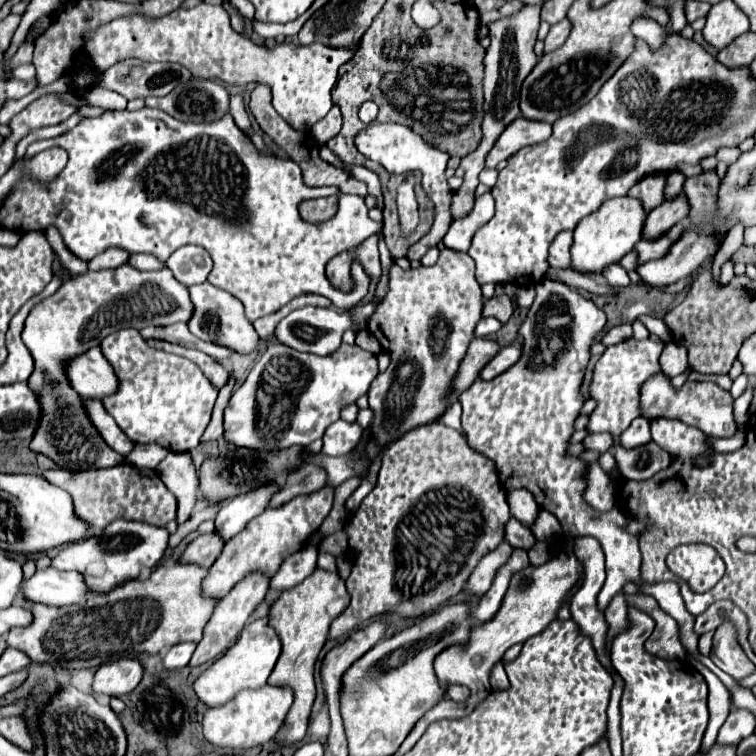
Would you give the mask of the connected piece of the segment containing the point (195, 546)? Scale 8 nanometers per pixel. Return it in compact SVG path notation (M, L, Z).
M217 533L199 535L185 547L185 551L177 559L177 563L195 563L199 567L209 569L213 565L213 561L217 559L217 555L221 553L221 549L223 549L223 541L217 539Z

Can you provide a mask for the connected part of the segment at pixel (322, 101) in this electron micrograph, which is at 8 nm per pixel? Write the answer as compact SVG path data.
M203 3L203 9L179 9L171 15L151 19L151 17L125 17L115 19L109 25L99 27L87 35L85 55L91 59L89 69L73 67L69 73L75 81L77 93L83 93L95 77L109 65L121 59L141 59L141 61L169 61L187 67L193 77L199 79L223 79L233 85L243 85L251 81L261 81L273 87L273 107L275 111L295 129L311 131L319 119L323 119L333 101L331 89L337 83L339 67L353 57L357 47L333 49L321 43L311 45L291 45L283 43L275 49L259 47L251 39L235 33L225 7L213 7Z

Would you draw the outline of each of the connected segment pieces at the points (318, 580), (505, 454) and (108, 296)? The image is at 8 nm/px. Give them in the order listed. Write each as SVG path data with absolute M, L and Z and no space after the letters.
M315 569L303 583L293 587L291 591L283 591L281 597L271 607L271 625L281 639L282 650L273 673L269 675L269 685L273 687L291 687L295 701L287 713L283 727L275 737L277 747L291 747L305 739L307 735L307 719L311 713L311 705L315 701L315 683L313 683L313 665L325 645L329 625L333 617L327 613L327 605L339 597L345 597L345 581L339 573L329 573Z
M539 281L537 285L537 297L535 303L531 305L527 319L523 321L519 333L523 335L523 355L521 359L507 369L503 375L497 375L491 381L477 379L469 389L465 389L459 395L461 407L463 407L463 417L461 425L467 435L467 443L471 449L487 455L489 459L495 461L499 481L503 487L517 489L517 487L527 487L533 495L535 501L541 509L551 511L563 525L563 529L569 535L591 535L595 537L603 553L607 557L607 581L597 597L597 609L605 611L609 601L623 589L627 581L633 581L639 585L639 565L641 565L641 553L639 553L639 543L637 537L627 533L625 527L629 525L631 517L627 513L599 513L593 511L585 501L583 501L583 473L587 463L579 461L577 457L565 457L567 441L573 433L573 423L579 415L579 409L583 405L583 397L579 395L579 385L585 375L585 367L589 361L589 345L593 337L603 329L605 325L605 313L595 307L589 299L579 295L575 289L571 289L565 283L557 281Z
M129 265L77 275L75 279L63 283L55 295L31 309L23 329L23 343L35 361L35 369L27 385L39 399L41 419L29 447L53 459L67 471L87 471L91 467L103 469L121 463L123 457L105 443L95 425L89 421L85 401L71 387L65 375L65 365L75 359L75 355L81 355L99 345L115 329L135 327L141 331L147 325L165 327L179 321L187 323L191 313L193 303L189 289L179 283L169 269L139 271Z

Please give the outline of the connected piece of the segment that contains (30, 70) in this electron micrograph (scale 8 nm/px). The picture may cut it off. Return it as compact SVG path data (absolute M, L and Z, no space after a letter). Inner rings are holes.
M33 64L27 67L18 67L12 71L12 78L20 79L23 81L30 81L36 79L36 69Z

